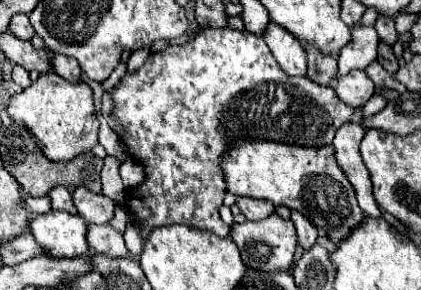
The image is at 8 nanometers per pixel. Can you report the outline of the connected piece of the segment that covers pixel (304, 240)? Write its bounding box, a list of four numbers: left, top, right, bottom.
[291,210,317,250]

